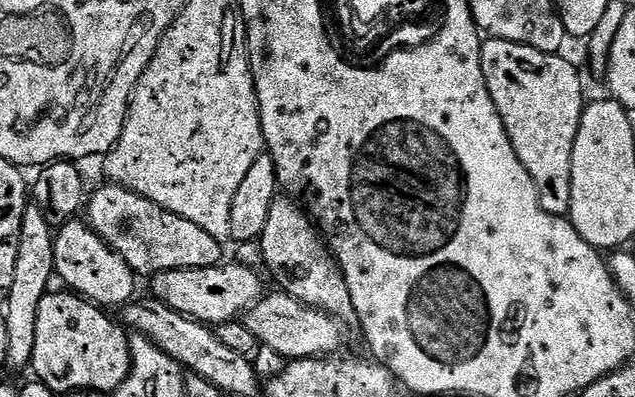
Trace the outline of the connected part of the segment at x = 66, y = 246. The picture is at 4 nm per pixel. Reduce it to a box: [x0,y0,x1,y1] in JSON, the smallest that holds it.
[55,220,137,310]

